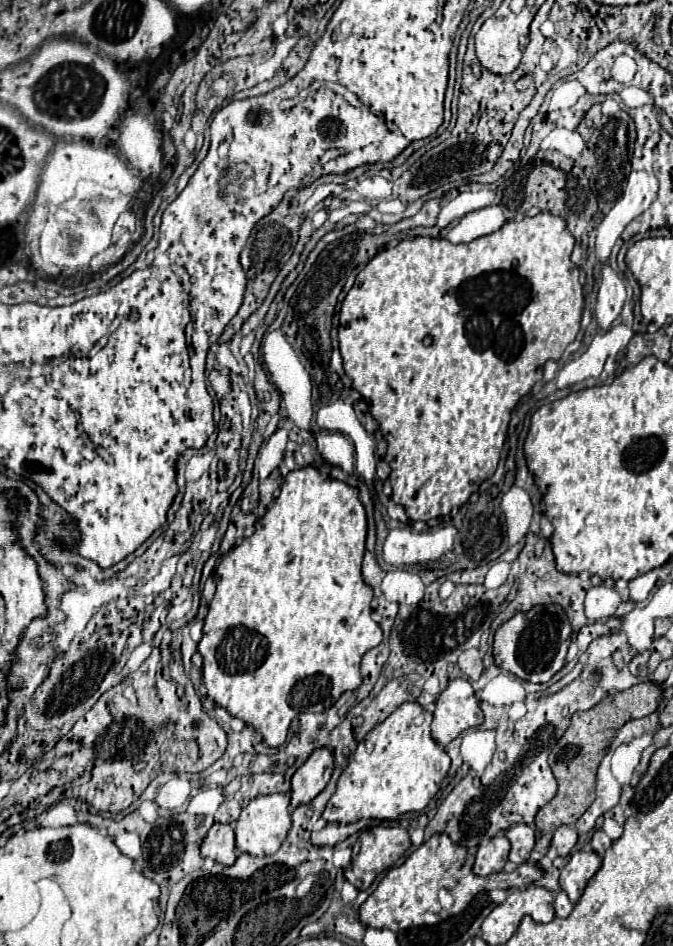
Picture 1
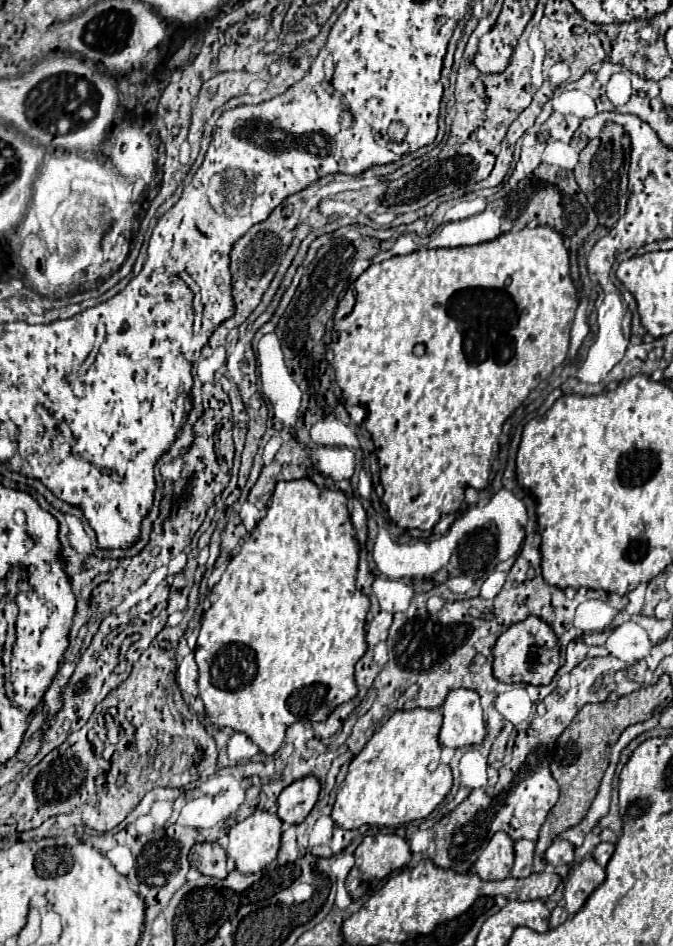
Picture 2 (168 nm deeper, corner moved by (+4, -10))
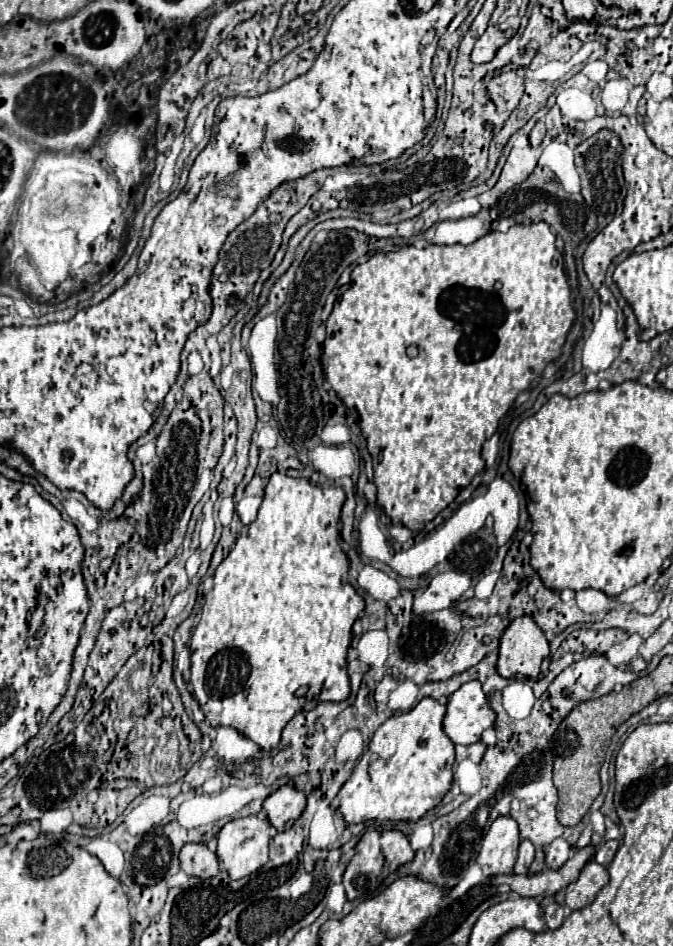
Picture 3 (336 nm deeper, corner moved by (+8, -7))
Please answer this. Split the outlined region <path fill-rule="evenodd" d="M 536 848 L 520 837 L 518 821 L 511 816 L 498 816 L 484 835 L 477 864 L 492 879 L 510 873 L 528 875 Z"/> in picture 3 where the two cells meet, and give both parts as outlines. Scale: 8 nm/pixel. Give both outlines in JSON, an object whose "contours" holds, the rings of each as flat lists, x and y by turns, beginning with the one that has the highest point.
{"contours":[[[498,816,492,822,476,861,488,879,513,873,521,840,515,818]],[[529,839,521,840,517,853,517,860,513,869,513,874,528,875,530,865,535,858,535,852,536,848]]]}

